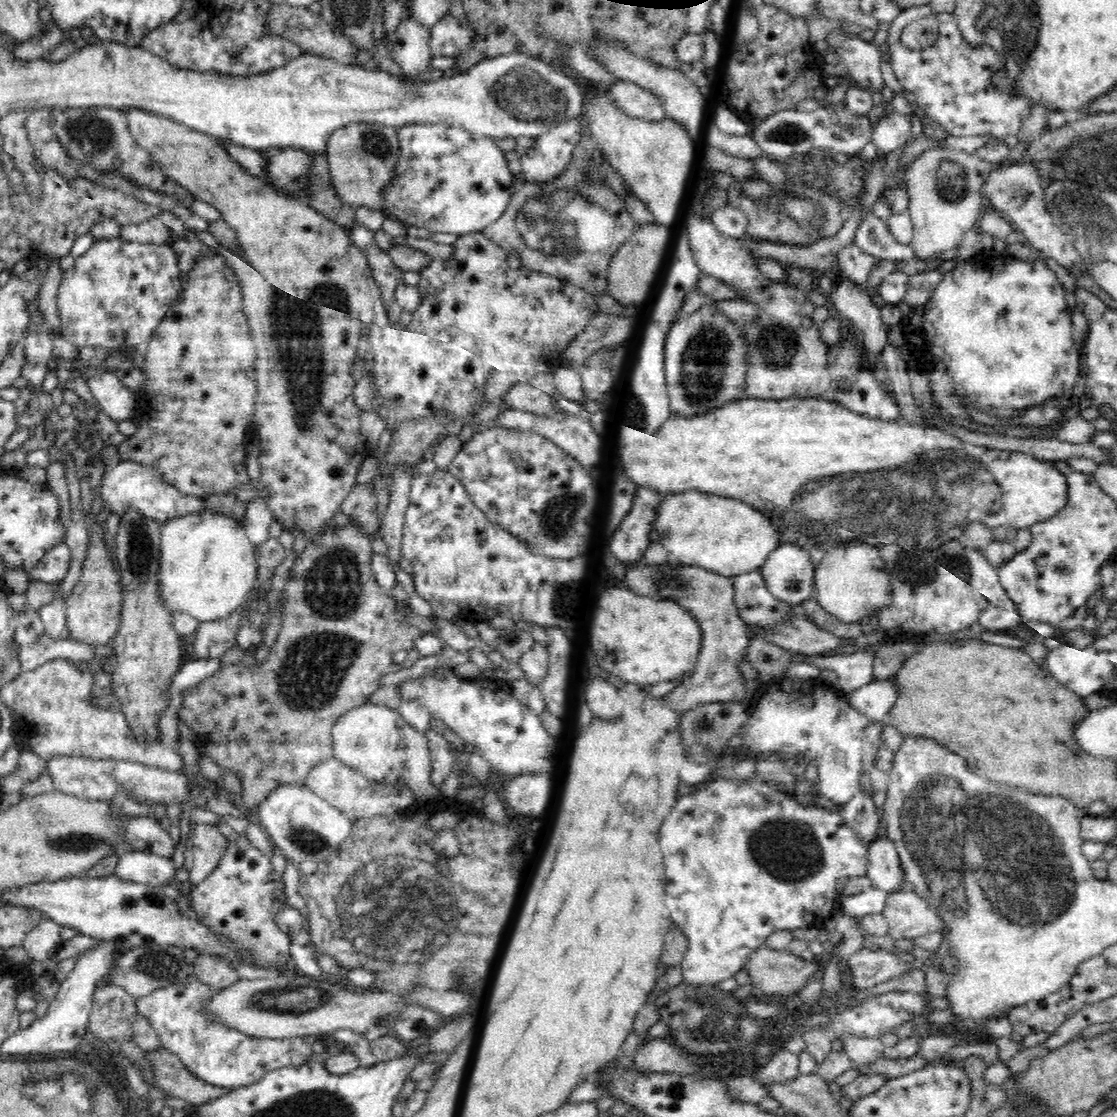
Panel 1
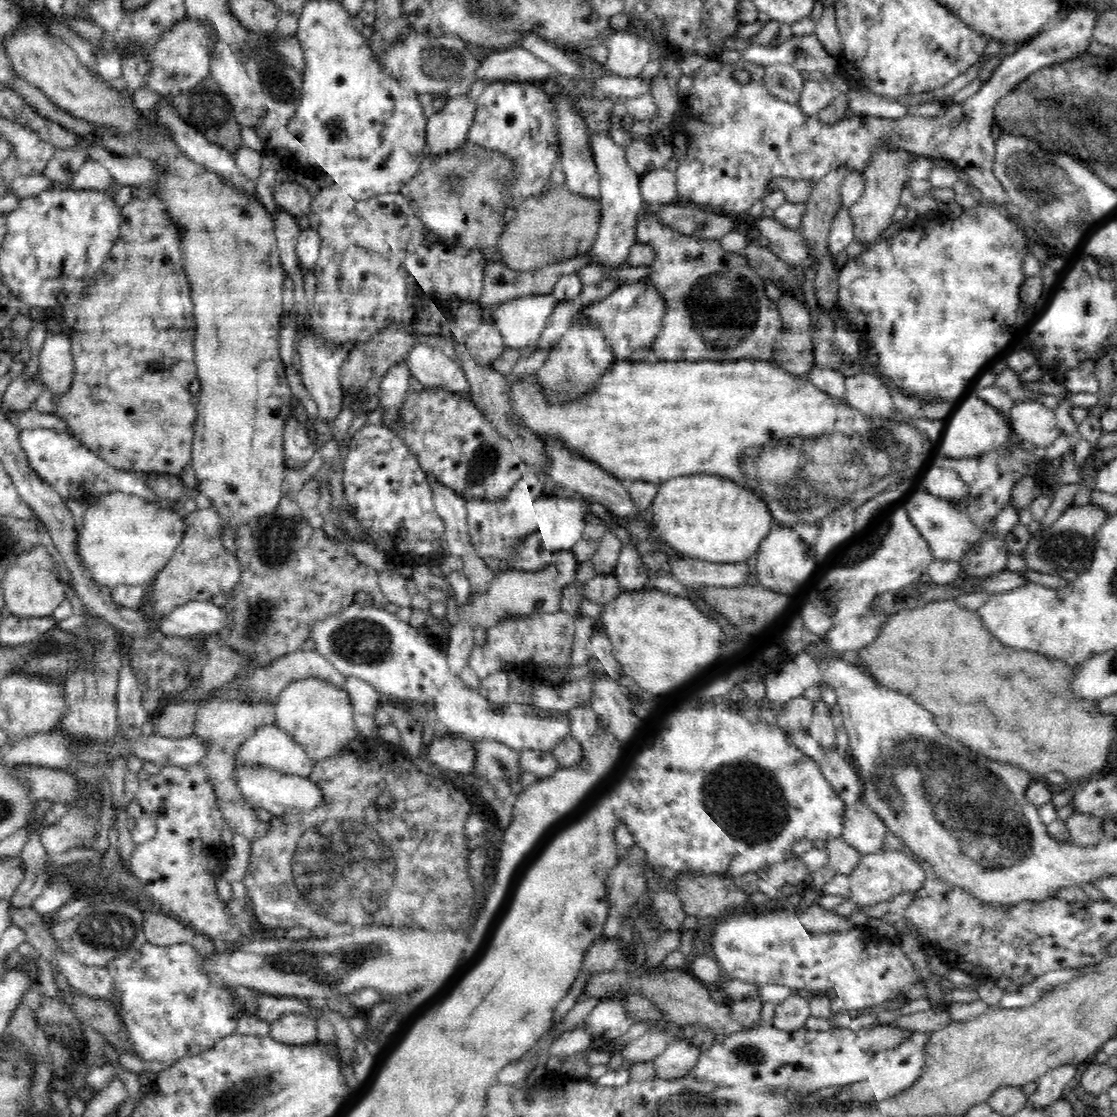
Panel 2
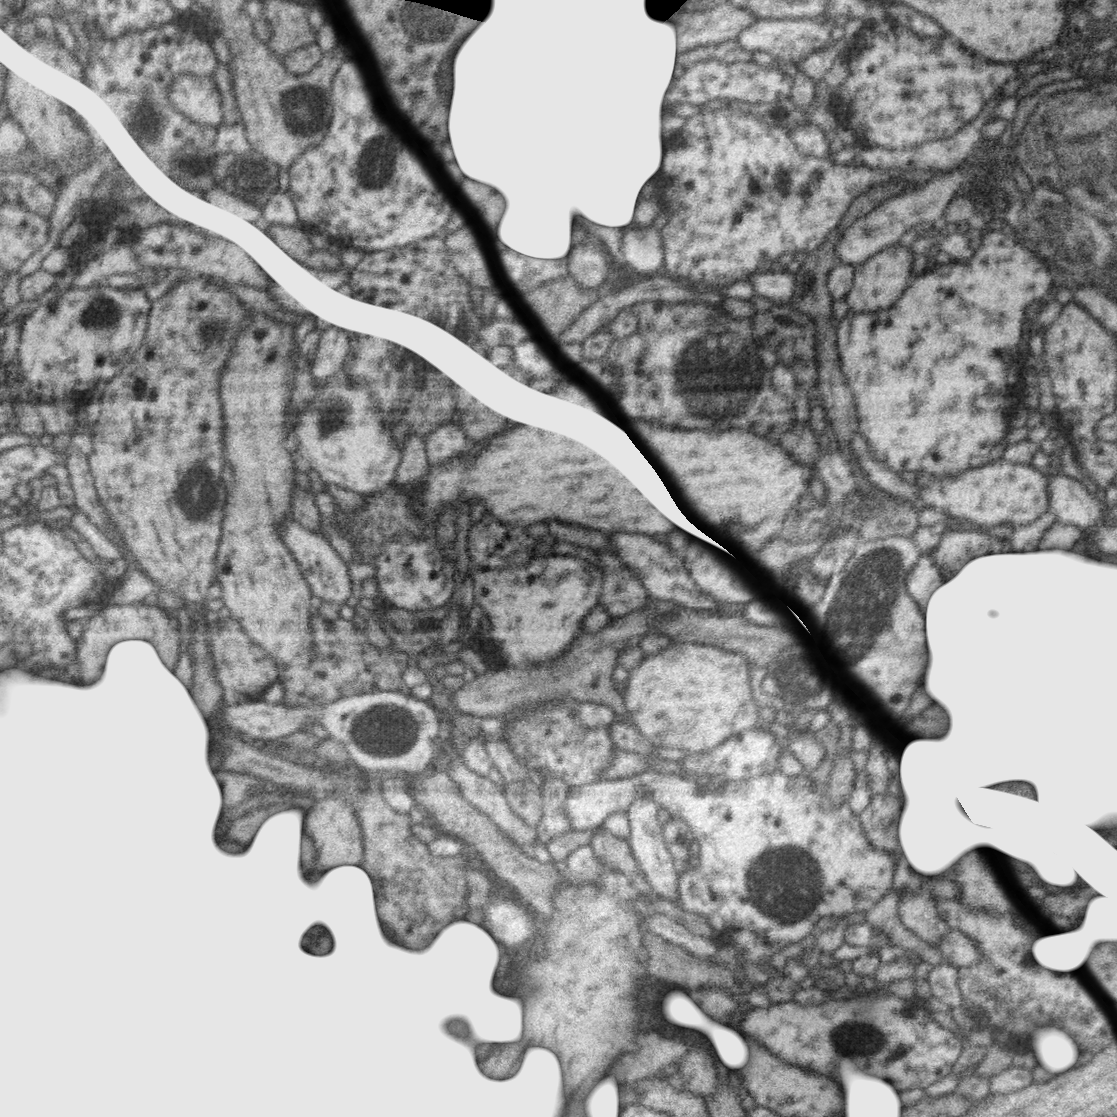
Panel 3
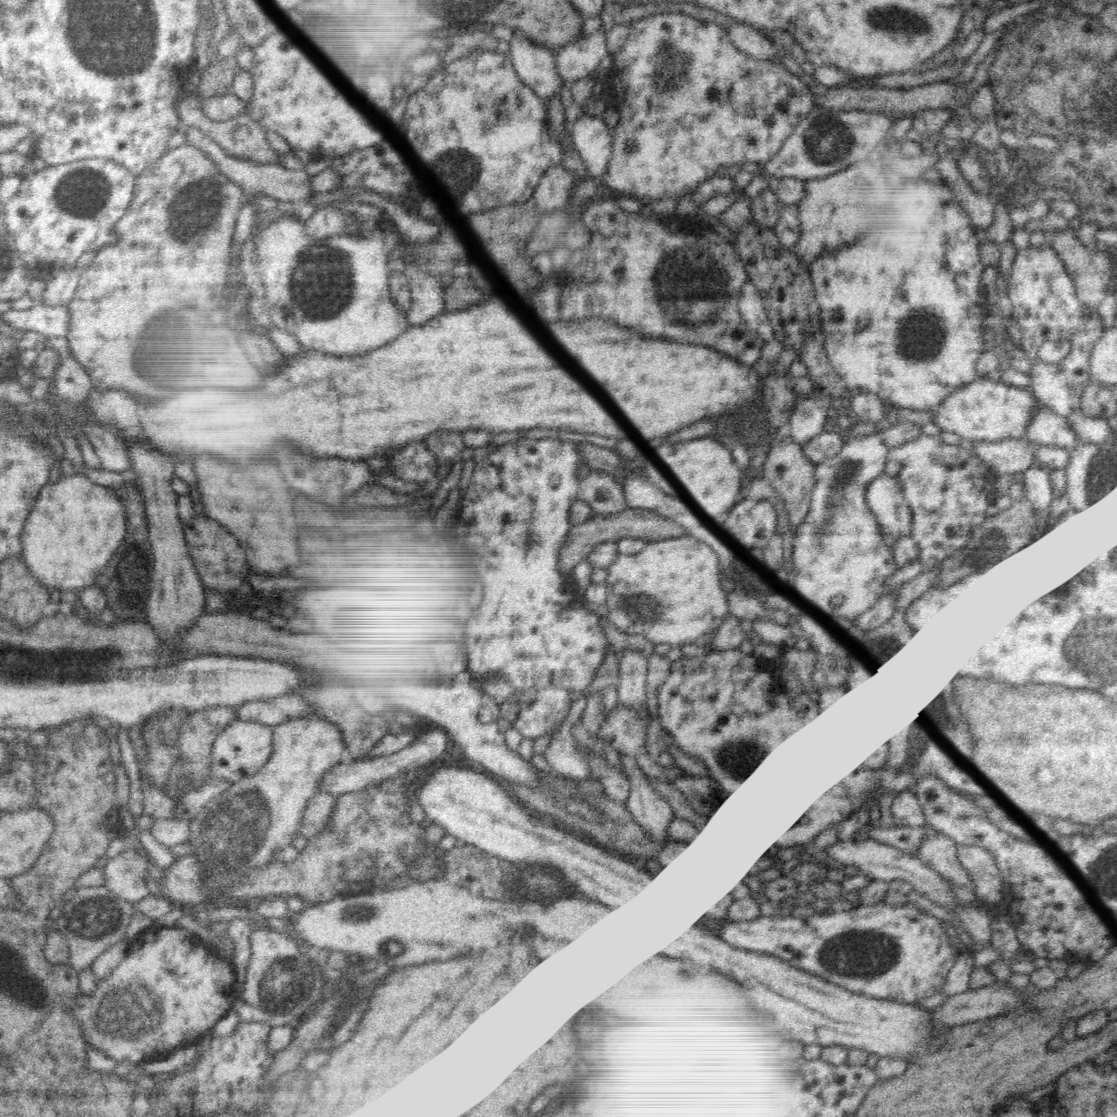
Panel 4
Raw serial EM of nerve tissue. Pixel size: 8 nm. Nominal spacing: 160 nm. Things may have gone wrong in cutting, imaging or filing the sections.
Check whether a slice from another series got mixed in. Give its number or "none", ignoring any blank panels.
none

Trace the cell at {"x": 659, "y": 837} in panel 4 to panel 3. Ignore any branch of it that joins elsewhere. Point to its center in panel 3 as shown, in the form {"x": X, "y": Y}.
{"x": 646, "y": 840}

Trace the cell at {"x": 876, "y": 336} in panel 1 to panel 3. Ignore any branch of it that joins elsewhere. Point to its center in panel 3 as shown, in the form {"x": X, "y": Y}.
{"x": 779, "y": 286}

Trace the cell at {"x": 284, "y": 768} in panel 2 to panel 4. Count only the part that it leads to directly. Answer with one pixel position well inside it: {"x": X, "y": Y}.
{"x": 240, "y": 751}

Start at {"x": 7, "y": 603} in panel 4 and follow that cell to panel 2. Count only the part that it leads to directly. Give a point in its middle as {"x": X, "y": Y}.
{"x": 32, "y": 588}

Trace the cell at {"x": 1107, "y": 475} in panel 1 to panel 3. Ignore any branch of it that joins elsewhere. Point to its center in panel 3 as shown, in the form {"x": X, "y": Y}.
{"x": 1068, "y": 500}

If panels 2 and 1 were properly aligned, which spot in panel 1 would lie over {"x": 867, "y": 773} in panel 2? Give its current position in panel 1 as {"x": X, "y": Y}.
{"x": 910, "y": 814}

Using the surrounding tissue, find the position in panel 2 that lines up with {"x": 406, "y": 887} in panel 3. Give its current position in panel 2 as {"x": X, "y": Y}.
{"x": 380, "y": 797}

